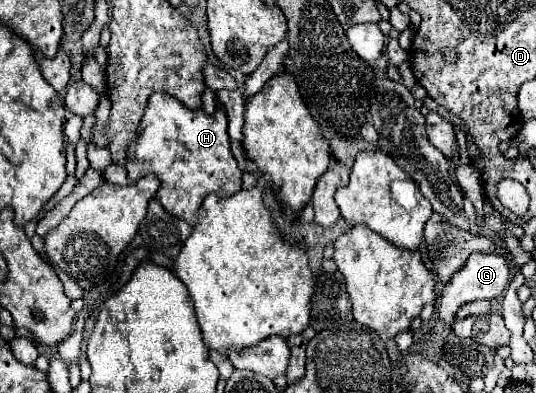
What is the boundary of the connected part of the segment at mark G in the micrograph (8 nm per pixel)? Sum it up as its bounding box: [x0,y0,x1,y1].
[437,253,509,327]

